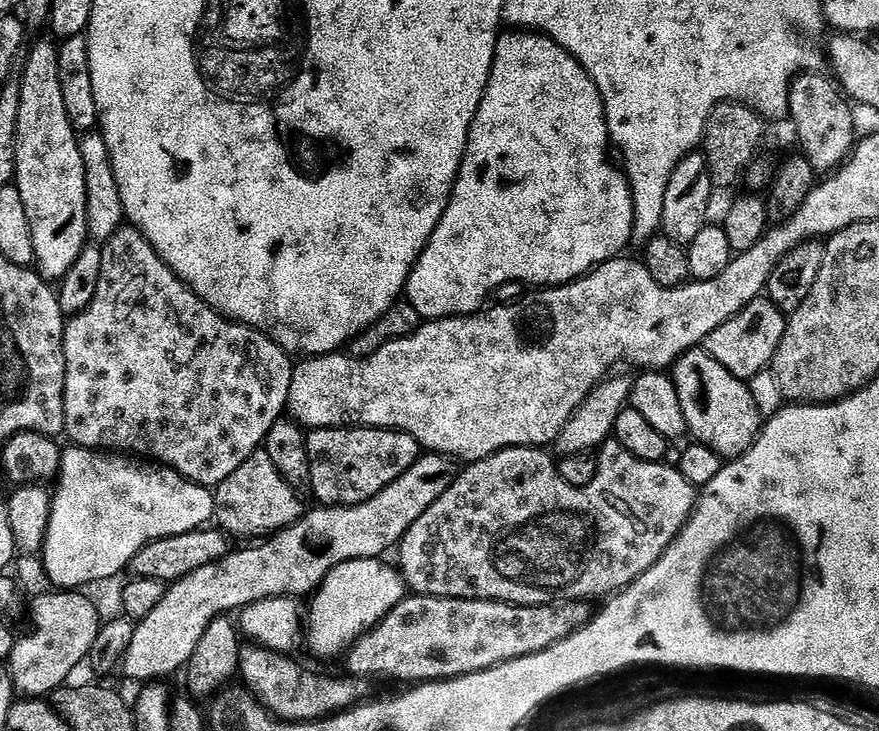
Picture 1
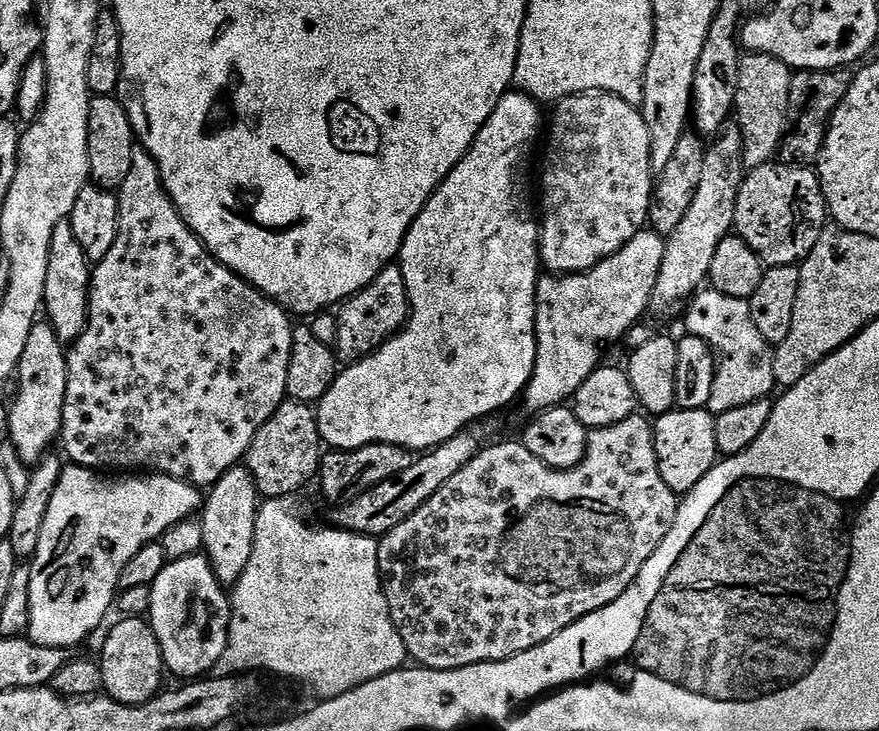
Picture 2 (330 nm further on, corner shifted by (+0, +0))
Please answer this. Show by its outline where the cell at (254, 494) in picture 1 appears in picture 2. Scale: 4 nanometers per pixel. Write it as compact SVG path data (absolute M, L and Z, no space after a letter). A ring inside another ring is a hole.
M285 399L278 410L254 434L246 457L246 467L254 478L261 497L273 500L283 496L295 497L308 483L317 479L322 459L322 441L316 413L298 400Z

